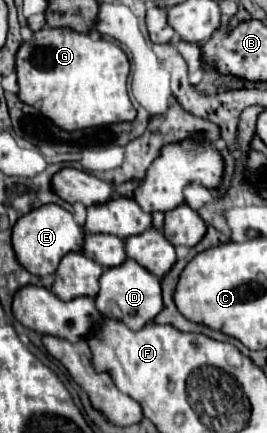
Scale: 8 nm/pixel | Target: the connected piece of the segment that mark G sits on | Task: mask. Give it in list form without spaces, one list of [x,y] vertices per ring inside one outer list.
[[[42,28],[34,32],[32,38],[22,44],[22,52],[18,52],[16,56],[16,74],[20,86],[18,98],[40,110],[58,128],[68,132],[134,120],[136,108],[132,106],[126,90],[128,72],[130,72],[128,56],[116,42],[104,38],[92,38],[82,32],[72,32],[70,28]]]

